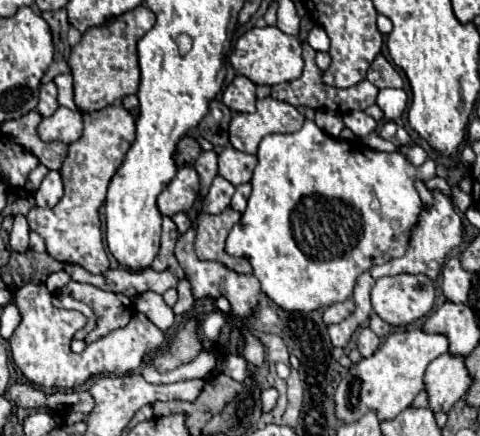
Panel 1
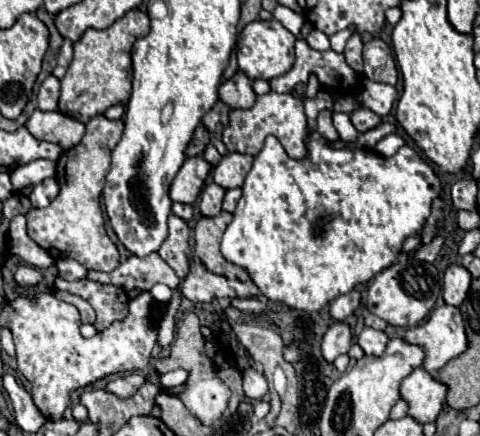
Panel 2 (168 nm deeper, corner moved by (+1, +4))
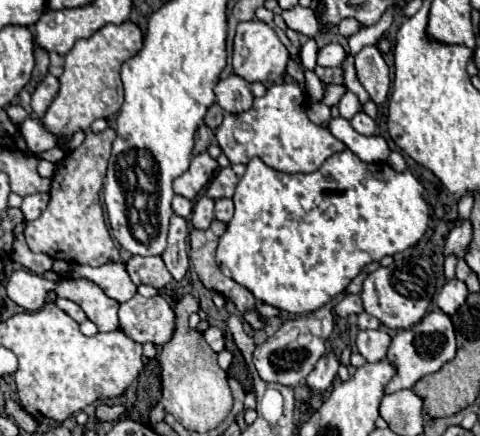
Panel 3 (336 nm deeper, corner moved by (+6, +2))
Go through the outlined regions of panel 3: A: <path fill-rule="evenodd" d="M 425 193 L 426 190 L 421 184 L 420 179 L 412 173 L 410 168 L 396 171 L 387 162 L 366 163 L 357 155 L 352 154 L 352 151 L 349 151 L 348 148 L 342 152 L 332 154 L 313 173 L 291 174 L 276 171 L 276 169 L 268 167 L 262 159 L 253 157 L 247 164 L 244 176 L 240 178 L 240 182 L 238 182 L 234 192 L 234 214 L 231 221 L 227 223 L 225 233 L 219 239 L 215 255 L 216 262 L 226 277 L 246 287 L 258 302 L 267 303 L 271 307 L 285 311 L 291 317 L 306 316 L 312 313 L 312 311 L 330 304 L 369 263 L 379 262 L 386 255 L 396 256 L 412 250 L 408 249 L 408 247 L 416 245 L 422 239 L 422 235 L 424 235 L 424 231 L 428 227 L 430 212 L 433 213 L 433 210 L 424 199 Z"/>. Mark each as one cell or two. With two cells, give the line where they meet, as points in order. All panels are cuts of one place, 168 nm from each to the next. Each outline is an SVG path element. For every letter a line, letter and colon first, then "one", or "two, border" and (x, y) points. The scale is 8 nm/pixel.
A: one

